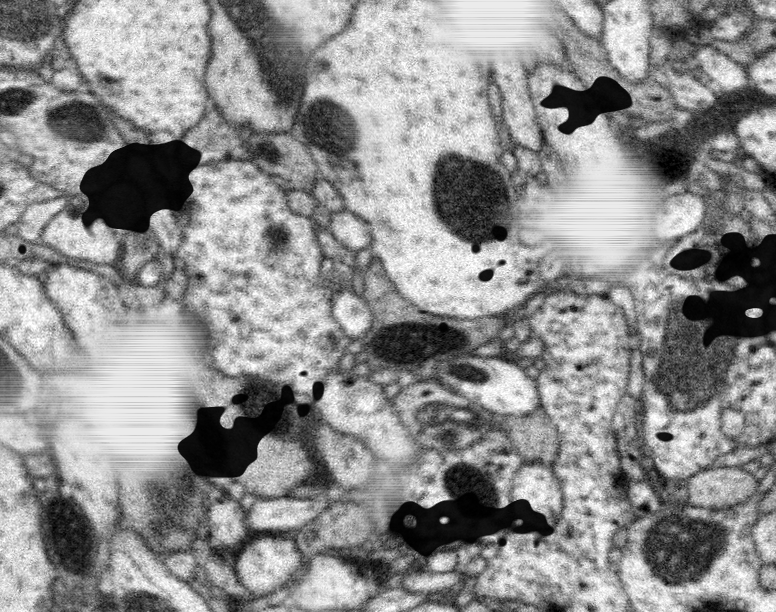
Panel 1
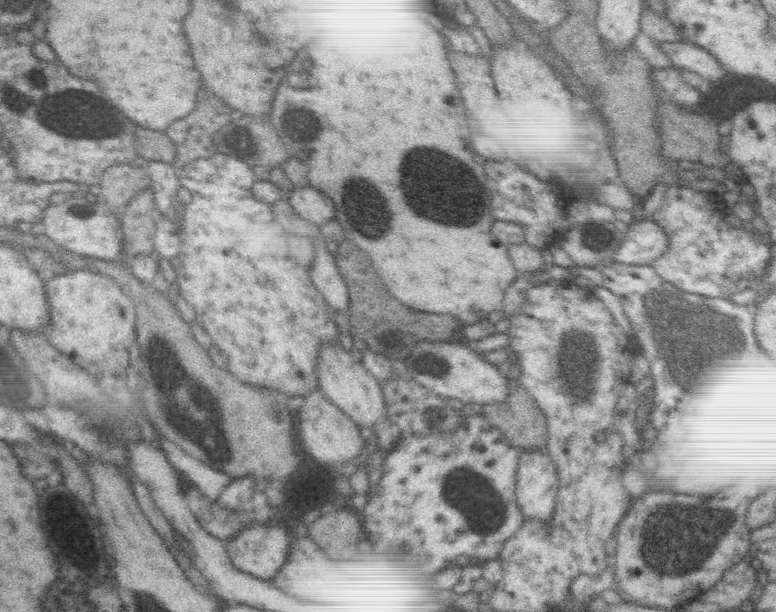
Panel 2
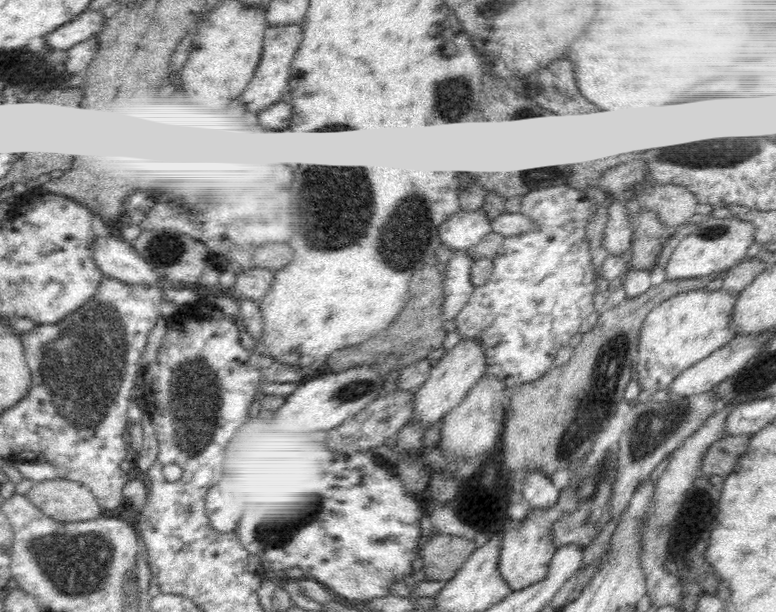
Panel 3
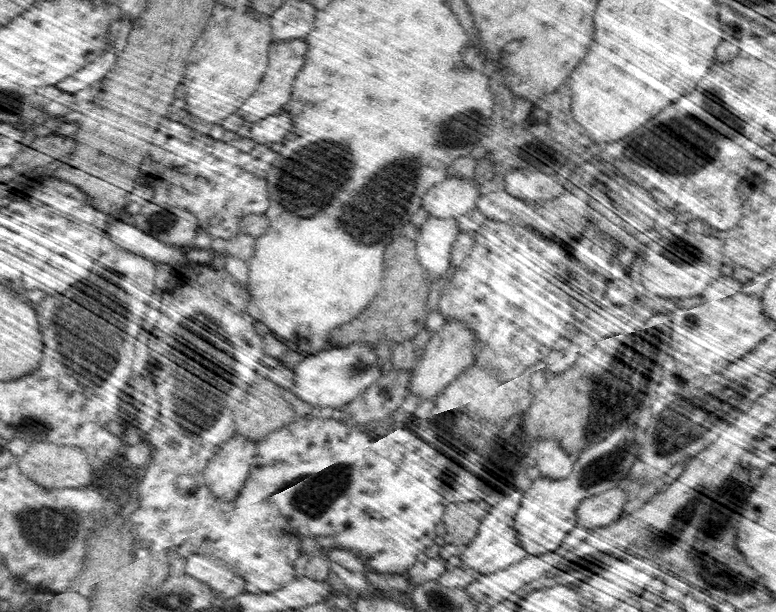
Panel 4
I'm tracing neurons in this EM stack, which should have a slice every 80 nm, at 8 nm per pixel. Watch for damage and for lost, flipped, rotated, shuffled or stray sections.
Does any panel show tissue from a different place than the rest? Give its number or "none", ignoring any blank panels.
none

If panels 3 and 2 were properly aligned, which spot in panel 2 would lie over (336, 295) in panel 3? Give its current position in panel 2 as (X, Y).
(443, 261)

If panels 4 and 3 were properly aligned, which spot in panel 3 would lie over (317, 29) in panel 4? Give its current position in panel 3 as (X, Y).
(315, 10)

